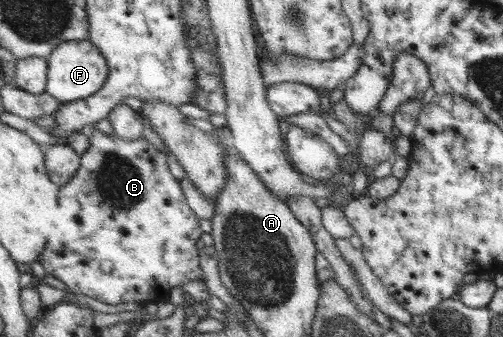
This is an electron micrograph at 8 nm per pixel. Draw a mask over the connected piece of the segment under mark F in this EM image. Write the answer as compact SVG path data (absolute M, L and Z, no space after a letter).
M88 39L62 41L48 60L48 86L50 93L62 104L77 102L95 95L106 84L109 75L108 61L100 48Z

